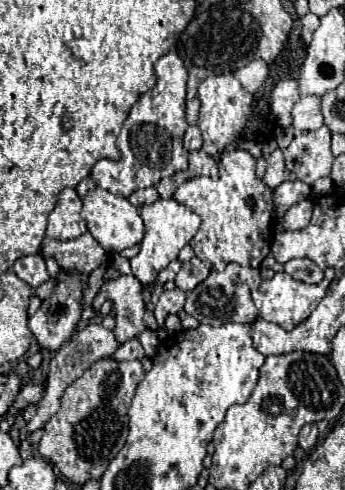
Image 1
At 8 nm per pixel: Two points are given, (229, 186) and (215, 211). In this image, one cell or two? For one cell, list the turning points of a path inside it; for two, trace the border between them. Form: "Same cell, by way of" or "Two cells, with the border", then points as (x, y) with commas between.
Same cell, by way of (223, 197)

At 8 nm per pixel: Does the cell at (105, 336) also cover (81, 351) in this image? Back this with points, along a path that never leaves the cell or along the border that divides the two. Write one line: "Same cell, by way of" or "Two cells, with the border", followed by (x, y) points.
Same cell, by way of (88, 339)

